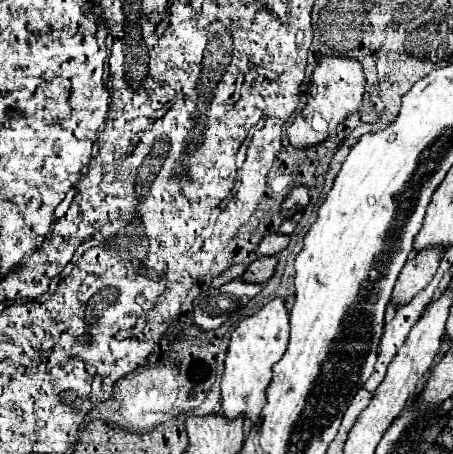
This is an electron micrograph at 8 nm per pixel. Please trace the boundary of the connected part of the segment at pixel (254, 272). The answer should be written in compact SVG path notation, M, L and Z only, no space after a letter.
M272 255L272 257L258 257L252 265L248 265L246 273L242 275L242 281L264 285L274 275L276 265L278 265L278 257L276 255Z

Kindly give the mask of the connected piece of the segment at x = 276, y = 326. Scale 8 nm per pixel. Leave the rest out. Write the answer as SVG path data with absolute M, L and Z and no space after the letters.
M282 299L264 305L256 315L248 317L232 333L222 375L222 415L228 419L242 417L256 425L266 401L266 387L272 379L272 367L284 355L288 345L288 309Z

